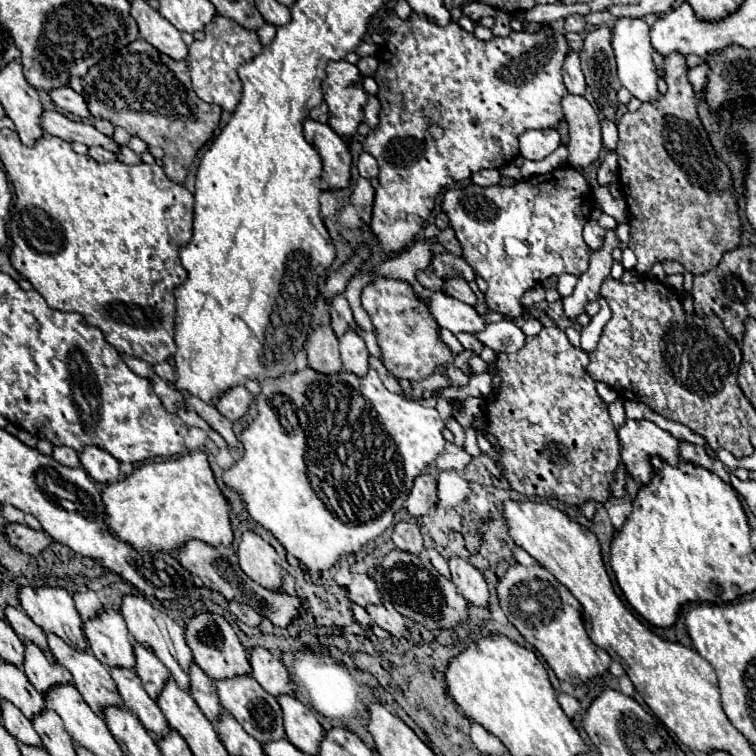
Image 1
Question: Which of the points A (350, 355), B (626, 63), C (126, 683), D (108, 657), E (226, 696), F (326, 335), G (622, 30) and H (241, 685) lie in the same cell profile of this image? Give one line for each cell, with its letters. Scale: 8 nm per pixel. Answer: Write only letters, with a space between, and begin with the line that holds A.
A
B G
C
D
E H
F

